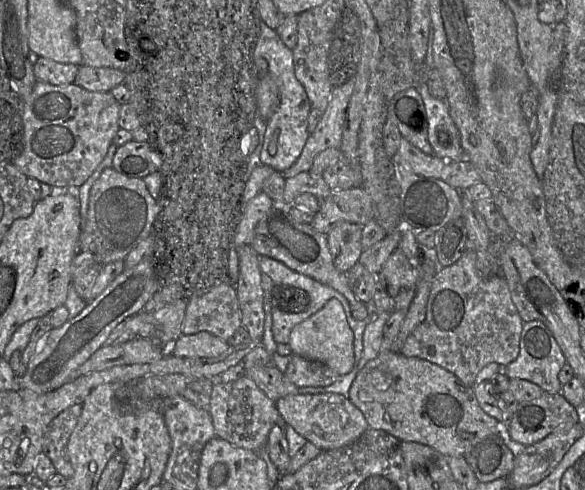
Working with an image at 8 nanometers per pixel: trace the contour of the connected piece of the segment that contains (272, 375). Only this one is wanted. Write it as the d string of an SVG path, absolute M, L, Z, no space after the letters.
M273 364L245 367L245 376L252 379L258 388L272 401L288 395L325 392L324 387L297 387Z

